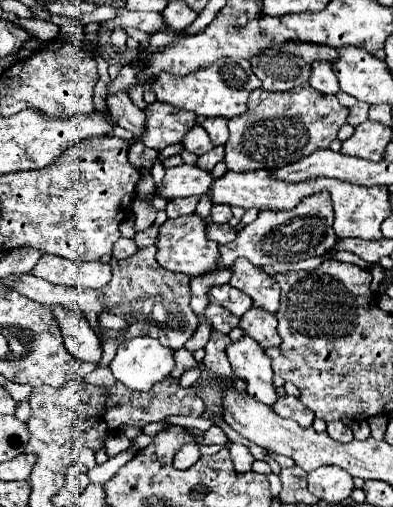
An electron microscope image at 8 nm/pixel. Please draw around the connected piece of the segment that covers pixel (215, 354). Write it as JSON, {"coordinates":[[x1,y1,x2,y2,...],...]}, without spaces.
{"coordinates":[[213,331,211,339,205,345,203,365,205,365,205,369,213,371,215,375,223,375,223,379,231,381,241,393,245,393,245,383,241,379,237,379,237,377,231,377,233,371,231,371,231,365,229,365,227,357,225,357,225,345,229,345,229,335]]}

